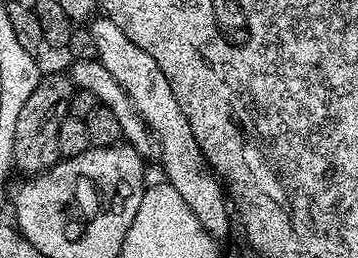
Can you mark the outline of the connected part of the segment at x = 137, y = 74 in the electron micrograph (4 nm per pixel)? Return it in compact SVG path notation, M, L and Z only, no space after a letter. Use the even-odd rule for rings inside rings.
M91 18L88 30L92 33L92 41L96 41L98 62L104 65L104 69L108 69L108 73L112 73L112 77L116 77L116 81L128 93L132 105L150 128L150 134L156 144L156 155L158 151L159 157L162 158L162 171L166 174L163 175L165 182L170 183L172 189L176 189L176 193L180 193L180 197L184 197L184 201L188 201L188 209L192 209L192 213L196 213L200 225L209 235L219 241L225 240L225 235L230 231L230 219L232 223L232 211L228 206L227 192L224 190L219 176L202 156L200 145L180 109L180 101L176 101L176 93L172 93L172 85L168 81L168 77L164 77L164 69L160 69L160 65L156 65L156 61L152 61L152 57L148 57L148 53L144 53L144 49L140 49L140 45L136 45L136 41L132 41L132 37L128 37L128 33L124 33L124 29L120 29L120 25L116 25L111 19Z

